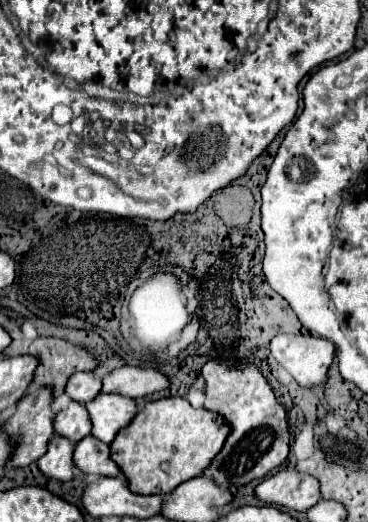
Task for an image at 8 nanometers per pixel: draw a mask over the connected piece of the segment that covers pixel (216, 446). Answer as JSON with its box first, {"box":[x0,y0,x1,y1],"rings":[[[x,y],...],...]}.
{"box":[110,396,230,494],"rings":[[[178,396],[162,398],[162,400],[150,402],[128,424],[128,428],[120,430],[118,436],[114,438],[114,442],[110,444],[110,450],[112,450],[112,460],[120,466],[120,470],[128,478],[128,486],[132,492],[136,492],[136,494],[170,494],[176,486],[180,486],[182,482],[186,482],[190,478],[200,476],[210,466],[214,456],[224,446],[228,432],[230,432],[230,426],[224,420],[224,416],[220,416],[218,412],[194,408],[194,406],[190,406],[188,400],[178,398]]]}

